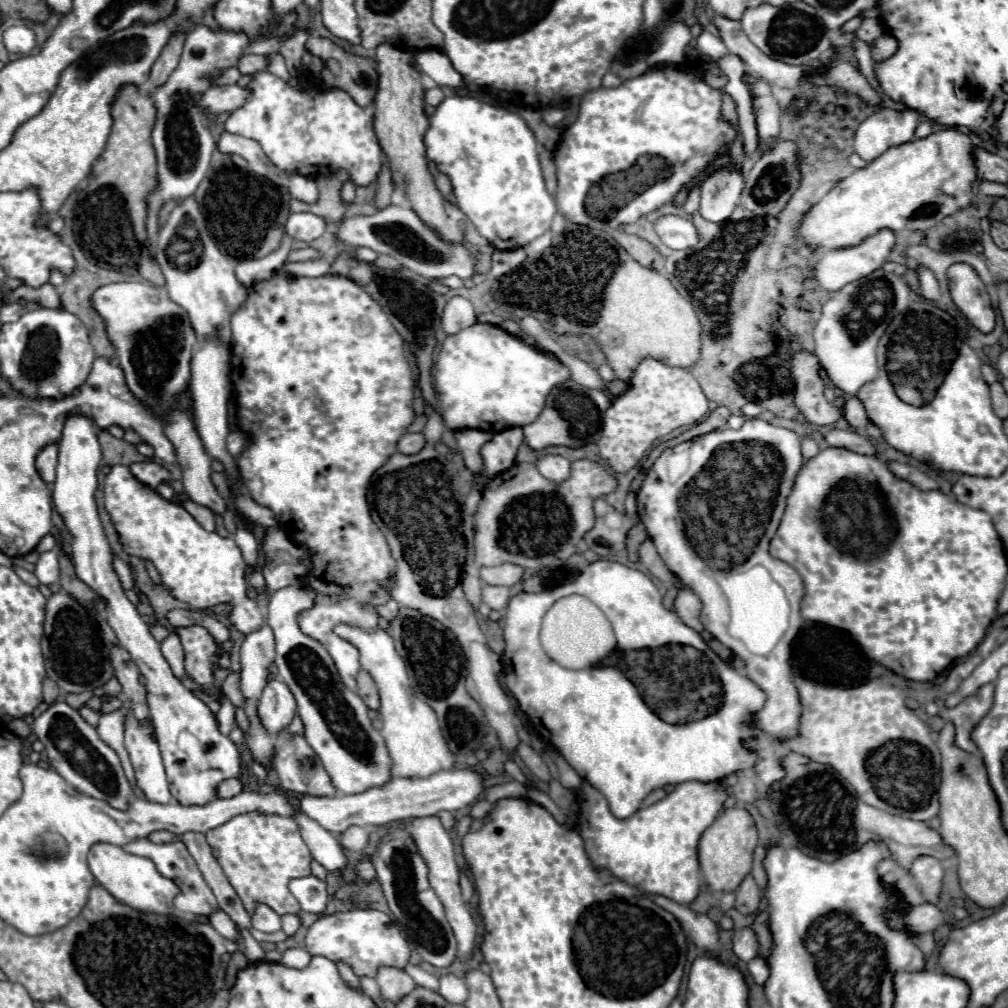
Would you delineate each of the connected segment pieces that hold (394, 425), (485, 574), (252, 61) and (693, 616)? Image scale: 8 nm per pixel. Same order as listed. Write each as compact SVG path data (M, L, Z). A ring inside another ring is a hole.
M278 271L272 275L272 279L252 285L244 305L240 305L240 309L236 313L232 313L230 329L232 329L232 385L234 385L236 405L238 405L238 423L240 423L240 429L250 435L246 449L236 459L240 475L242 475L242 483L256 503L272 509L272 513L276 513L276 519L280 523L286 523L280 527L290 537L290 541L306 551L312 567L302 577L302 585L310 587L316 593L316 601L314 601L312 609L300 613L298 625L308 637L316 639L318 643L322 643L326 647L326 651L332 655L332 659L338 667L342 683L348 689L356 691L360 655L356 653L356 647L350 641L344 641L342 637L338 637L334 633L334 627L340 623L346 623L346 625L356 625L360 629L378 629L376 607L384 605L390 599L390 591L382 583L394 581L396 561L390 555L390 547L386 543L384 533L380 533L378 525L374 525L374 521L370 517L366 491L368 491L368 483L370 483L370 477L374 475L374 471L380 465L384 465L384 461L388 461L388 457L392 457L392 453L396 453L396 445L398 445L400 437L406 433L408 425L414 421L414 407L412 407L414 377L412 377L412 369L404 355L404 339L400 337L400 333L396 333L396 329L392 329L392 323L388 321L388 317L384 317L384 311L380 309L380 305L376 305L376 301L372 301L372 297L368 297L368 293L364 293L364 289L360 289L360 285L356 285L354 281L348 281L348 277L336 277L330 273L322 275L322 277L314 277L314 279L310 279L310 277L290 277L288 279L286 273Z
M498 565L498 567L482 567L480 569L480 579L488 585L504 585L504 587L512 587L516 583L522 581L524 569L520 569L520 565Z
M246 55L236 65L242 75L254 75L258 71L266 69L266 57L264 55Z
M680 589L678 597L676 597L676 601L674 601L674 613L676 613L688 627L692 627L692 629L698 631L698 633L704 629L702 623L700 623L700 619L698 619L700 607L702 607L700 599L698 599L690 589Z

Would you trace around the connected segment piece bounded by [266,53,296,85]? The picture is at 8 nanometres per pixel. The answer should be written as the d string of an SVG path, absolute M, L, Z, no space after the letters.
M270 53L270 55L266 55L266 57L268 57L268 71L270 71L270 73L274 73L274 75L282 77L284 81L296 85L296 79L292 79L290 73L286 71L286 63L284 63L284 57L282 57L280 53Z

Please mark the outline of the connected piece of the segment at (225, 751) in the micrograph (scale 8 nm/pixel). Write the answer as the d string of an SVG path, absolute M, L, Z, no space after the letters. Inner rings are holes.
M86 415L68 417L62 441L58 443L58 467L52 501L56 511L62 515L66 531L70 533L72 565L80 581L96 591L106 601L106 621L114 629L118 643L132 655L140 673L146 679L148 707L156 727L156 739L162 751L164 769L170 783L170 793L180 805L206 805L214 799L214 791L220 781L236 777L240 779L240 753L236 745L218 731L214 713L194 697L172 673L170 665L160 653L160 643L152 637L148 625L142 621L138 609L130 603L124 587L112 567L112 549L106 541L98 507L96 507L96 471L100 465L100 443L98 429Z

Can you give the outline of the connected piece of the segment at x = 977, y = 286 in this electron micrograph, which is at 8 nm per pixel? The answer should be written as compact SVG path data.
M956 263L948 269L950 297L962 315L982 333L994 329L996 313L992 309L988 291L976 271L966 263Z

